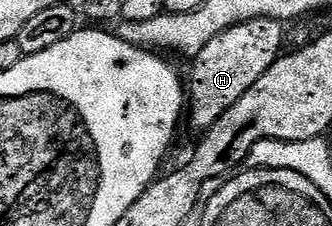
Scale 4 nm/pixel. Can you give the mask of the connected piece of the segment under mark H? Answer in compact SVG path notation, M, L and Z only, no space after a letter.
M276 18L245 20L209 40L201 52L190 63L189 78L189 118L191 126L198 132L206 132L265 76L267 69L284 53L285 26Z

